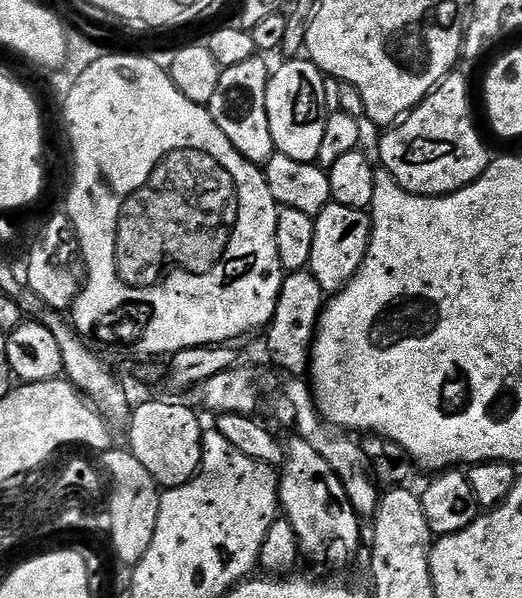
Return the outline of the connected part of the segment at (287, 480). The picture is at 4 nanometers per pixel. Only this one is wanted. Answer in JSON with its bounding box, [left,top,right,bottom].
[278,446,361,568]

